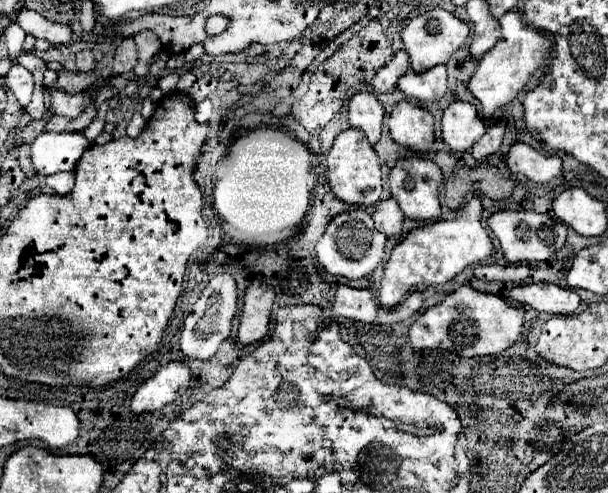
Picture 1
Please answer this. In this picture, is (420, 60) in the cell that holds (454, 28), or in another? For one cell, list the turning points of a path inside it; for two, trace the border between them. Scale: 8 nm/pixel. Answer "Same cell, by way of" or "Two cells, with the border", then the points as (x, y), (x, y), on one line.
Same cell, by way of (438, 46)

